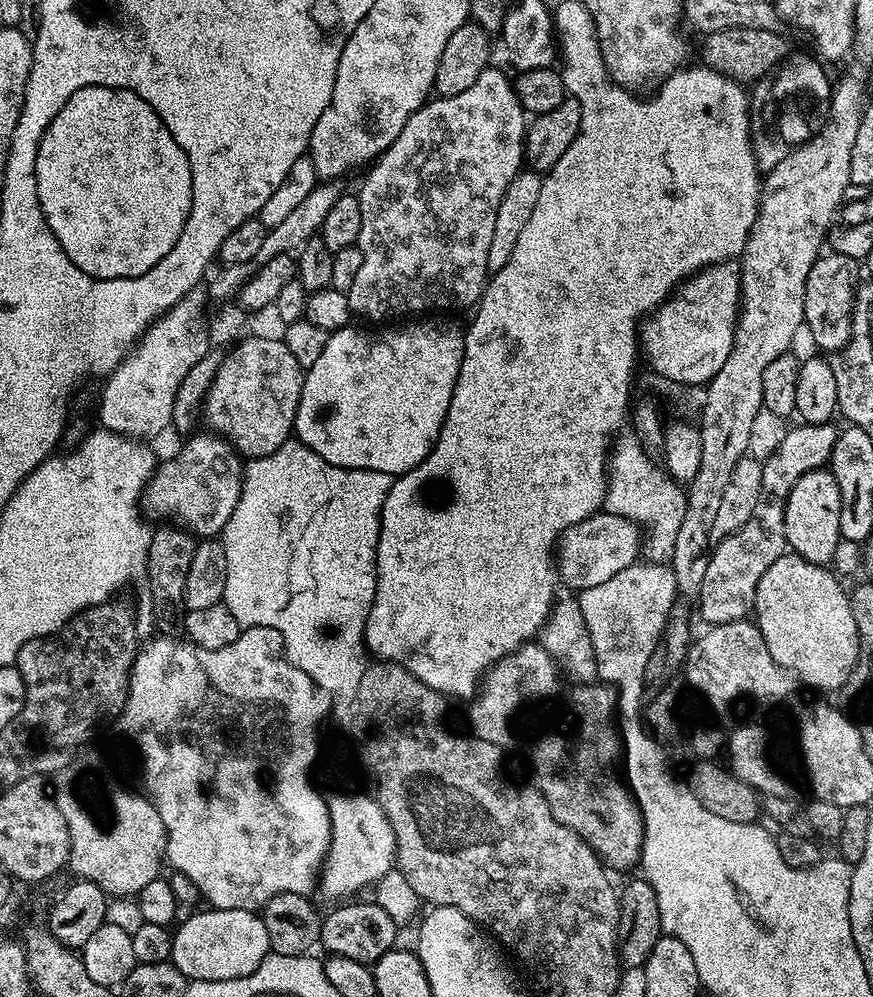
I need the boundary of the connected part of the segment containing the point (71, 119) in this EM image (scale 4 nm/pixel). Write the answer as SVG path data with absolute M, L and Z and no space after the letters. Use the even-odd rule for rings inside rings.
M86 86L57 107L36 146L38 202L62 250L86 274L103 280L146 274L182 234L192 205L188 156L146 101L125 88Z

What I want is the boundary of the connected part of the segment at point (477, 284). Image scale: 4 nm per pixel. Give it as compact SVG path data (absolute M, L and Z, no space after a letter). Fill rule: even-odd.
M495 66L485 68L482 74L478 74L478 82L474 82L474 86L470 86L470 90L462 90L462 94L454 94L453 96L441 96L439 98L429 99L419 108L419 110L410 117L406 122L406 126L402 126L402 134L398 134L398 138L394 138L394 142L386 149L381 156L377 156L374 163L367 169L368 177L364 180L364 185L358 189L360 205L362 206L362 230L358 246L362 250L362 266L358 269L358 275L354 278L354 286L350 286L348 293L348 304L352 307L353 313L357 317L365 316L368 320L392 320L395 316L408 316L411 312L428 312L424 314L436 314L432 312L448 312L451 308L468 308L480 303L480 296L484 292L484 285L490 279L488 271L488 255L490 254L490 238L494 238L494 222L498 214L498 206L502 202L502 194L506 194L506 186L510 186L510 182L516 177L516 173L521 171L522 165L525 163L524 158L524 138L526 135L526 113L522 105L516 97L516 90L513 81L508 80L508 76L504 72L499 72Z

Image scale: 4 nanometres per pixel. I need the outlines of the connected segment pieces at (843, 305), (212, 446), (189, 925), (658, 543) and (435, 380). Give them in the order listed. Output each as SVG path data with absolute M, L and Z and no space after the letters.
M821 254L810 266L810 278L806 278L806 298L804 324L806 332L821 348L824 354L835 354L848 345L852 333L852 308L856 304L857 261L837 254Z
M215 434L207 435L193 435L188 438L193 440L186 441L177 456L170 457L165 464L164 461L157 463L156 470L148 479L144 494L140 497L140 507L145 517L153 516L160 520L156 522L175 522L196 538L216 538L223 533L226 522L230 522L230 514L234 514L238 506L244 485L244 464L240 453L227 440Z
M208 912L194 913L189 920L181 922L180 929L172 932L172 965L189 981L237 980L256 973L258 966L270 955L267 939L228 940L224 932L212 933L213 913Z
M635 435L623 436L610 449L607 507L624 520L633 520L640 525L646 537L642 548L649 561L671 561L678 530L687 510L688 497L685 489L666 474L663 467L656 468L655 462L648 457L649 449Z
M428 318L425 324L408 324L405 328L396 328L393 332L384 332L381 336L368 336L364 328L349 326L340 328L329 335L326 347L314 362L304 372L304 385L296 411L295 439L301 444L307 444L314 454L318 454L326 462L330 462L339 468L361 468L362 470L374 470L393 478L402 475L403 472L414 470L432 452L434 442L442 430L444 420L450 410L450 398L454 398L454 386L458 382L458 370L462 366L462 354L464 353L464 332L456 329L452 324L435 324L435 319Z

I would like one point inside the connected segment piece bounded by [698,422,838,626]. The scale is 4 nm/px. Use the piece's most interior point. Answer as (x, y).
(728, 591)

